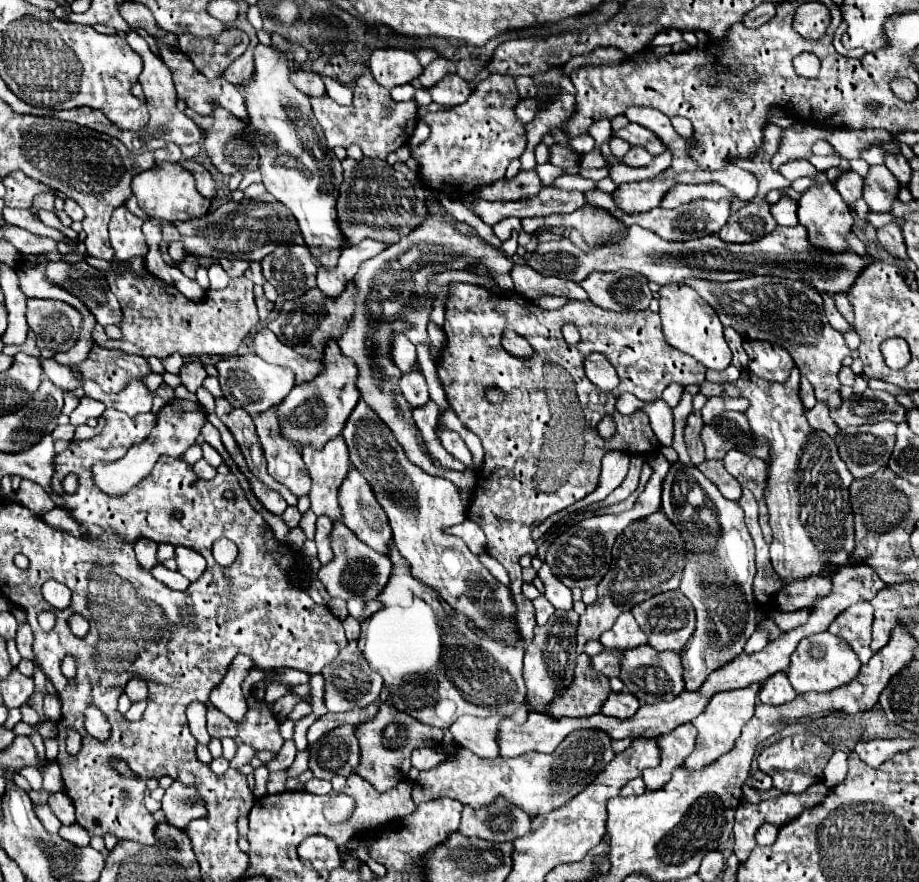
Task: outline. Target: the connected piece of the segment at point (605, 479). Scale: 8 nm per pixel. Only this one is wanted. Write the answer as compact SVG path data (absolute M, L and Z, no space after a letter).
M609 451L605 454L601 464L601 475L597 489L585 497L585 505L605 499L623 479L625 479L630 465L630 455L623 451Z

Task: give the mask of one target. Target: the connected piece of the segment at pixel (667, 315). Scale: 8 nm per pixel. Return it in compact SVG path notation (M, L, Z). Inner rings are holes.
M685 283L663 285L659 289L659 303L661 303L659 315L663 321L663 333L671 347L695 357L705 367L717 371L721 371L731 363L731 349L723 337L723 325L715 315L715 311L711 311L711 305L699 299L699 293L695 289L685 287Z

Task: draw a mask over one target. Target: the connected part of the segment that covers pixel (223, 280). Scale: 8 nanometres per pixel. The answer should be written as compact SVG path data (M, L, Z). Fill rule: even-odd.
M211 265L211 287L209 289L223 289L227 283L229 283L229 277L227 277L227 273L223 271L223 267L221 265Z

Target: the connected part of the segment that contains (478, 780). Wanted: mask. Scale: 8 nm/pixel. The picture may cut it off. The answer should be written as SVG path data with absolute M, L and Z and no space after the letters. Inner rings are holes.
M573 731L551 755L535 751L513 759L481 759L469 749L459 747L455 751L455 759L447 759L439 763L439 767L417 775L413 785L413 801L423 803L445 795L477 809L493 803L495 797L501 795L535 817L565 805L571 797L581 793L615 757L611 743L613 739L603 735L603 731Z

